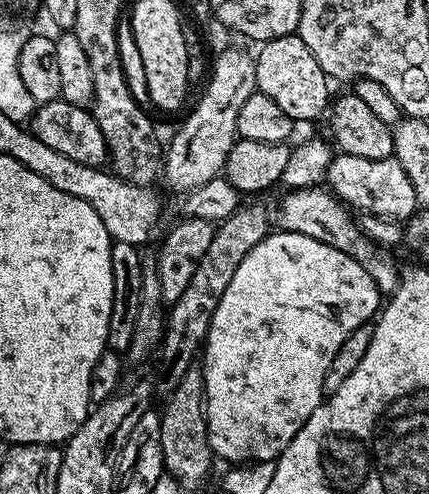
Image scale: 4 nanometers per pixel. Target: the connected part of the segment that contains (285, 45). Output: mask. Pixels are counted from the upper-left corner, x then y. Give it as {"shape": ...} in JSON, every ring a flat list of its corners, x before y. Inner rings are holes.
{"shape":[[280,37,274,41,264,42,260,46,261,54,256,54,257,62,257,88,275,103,279,103,279,111,283,111,295,123,313,121,321,112,326,112,330,104,329,97,330,78,319,67,315,55,301,42,301,38]]}

